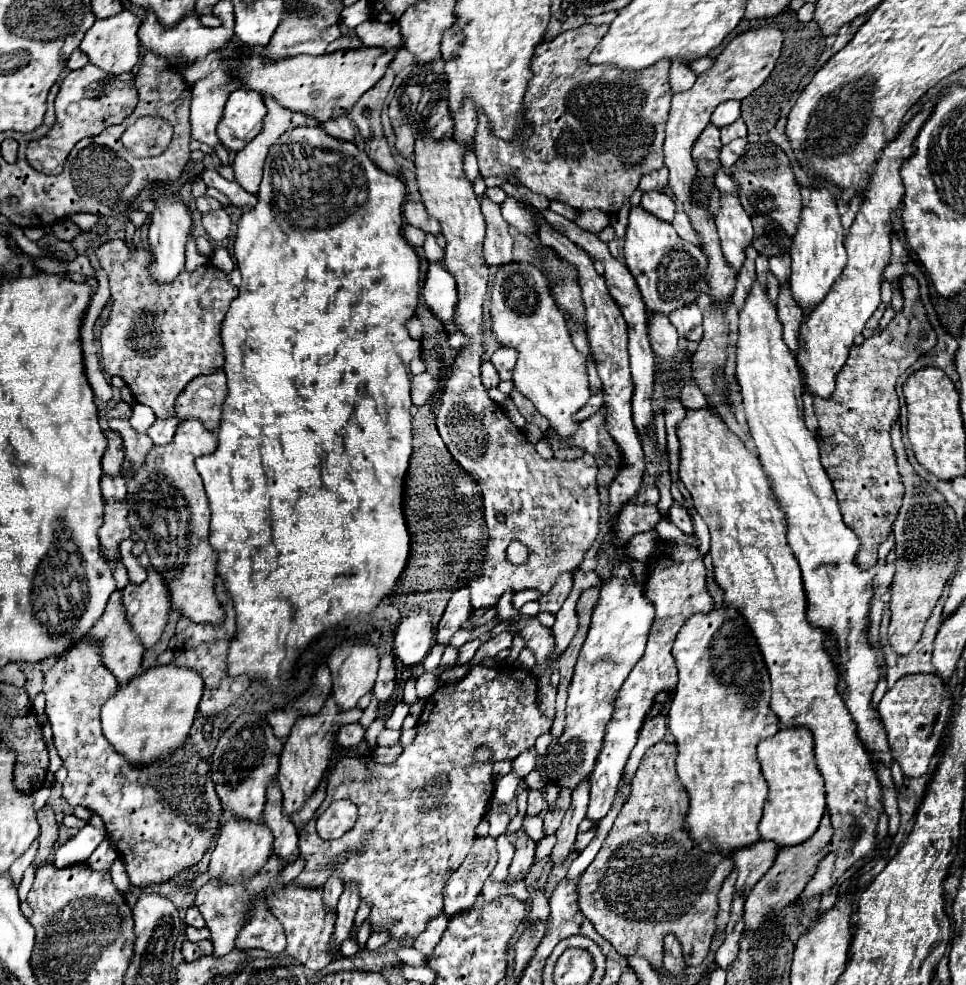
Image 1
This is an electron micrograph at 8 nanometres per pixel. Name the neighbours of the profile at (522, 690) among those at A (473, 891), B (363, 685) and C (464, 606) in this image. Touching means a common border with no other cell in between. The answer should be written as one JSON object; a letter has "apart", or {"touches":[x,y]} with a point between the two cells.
{"A":{"touches":[454,871]},"B":"apart","C":"apart"}

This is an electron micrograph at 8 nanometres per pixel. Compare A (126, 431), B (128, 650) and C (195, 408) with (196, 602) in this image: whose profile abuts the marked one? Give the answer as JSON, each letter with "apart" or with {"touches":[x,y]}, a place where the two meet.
{"A":{"touches":[144,459]},"B":"apart","C":{"touches":[200,421]}}

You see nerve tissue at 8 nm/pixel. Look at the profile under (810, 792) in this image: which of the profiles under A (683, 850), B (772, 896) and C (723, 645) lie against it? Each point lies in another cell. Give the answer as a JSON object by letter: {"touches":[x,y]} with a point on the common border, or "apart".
{"A":"apart","B":{"touches":[809,835]},"C":{"touches":[764,778]}}

